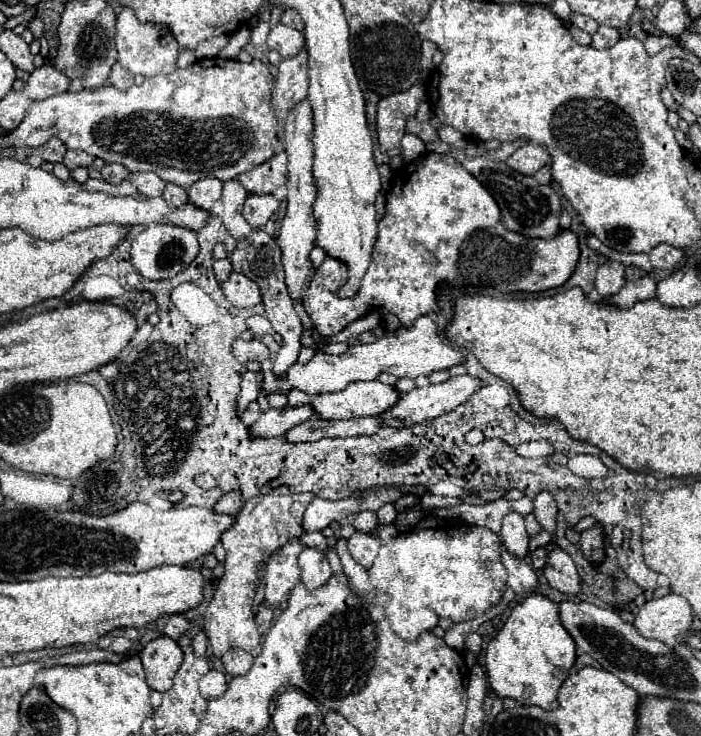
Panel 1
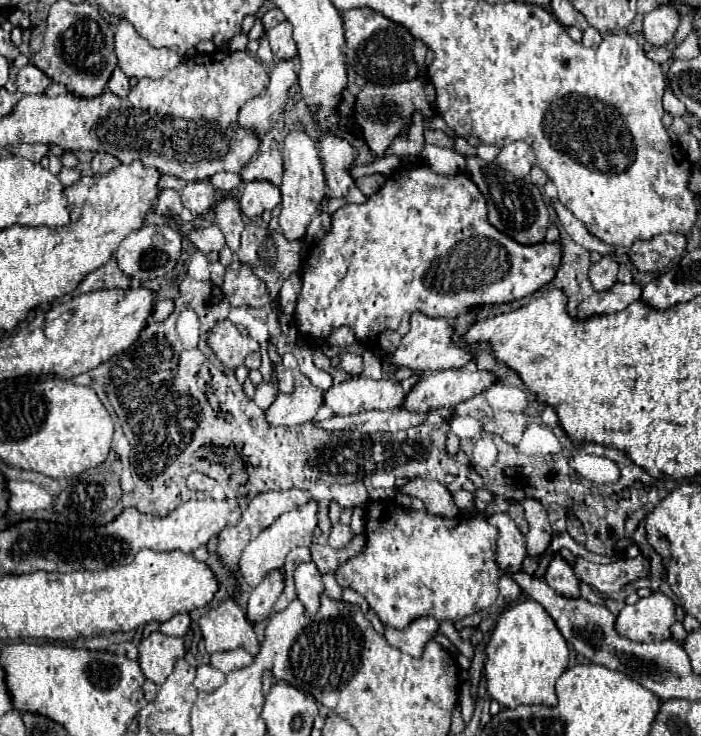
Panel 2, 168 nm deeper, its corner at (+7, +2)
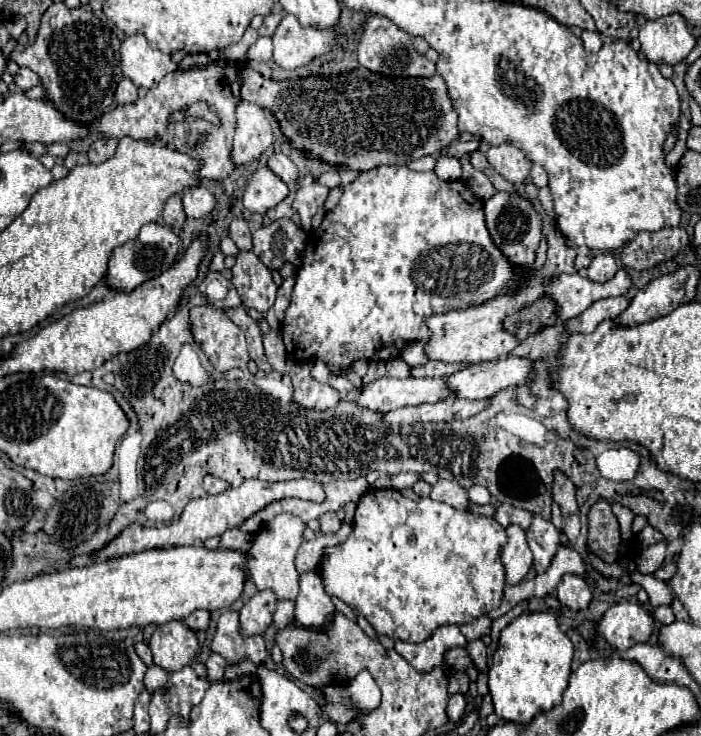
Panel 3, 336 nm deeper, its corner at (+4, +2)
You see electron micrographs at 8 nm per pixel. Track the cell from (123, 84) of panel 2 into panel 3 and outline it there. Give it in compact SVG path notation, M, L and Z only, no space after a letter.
M121 79L117 91L115 91L115 101L119 105L135 103L137 101L137 87L131 83L131 79Z

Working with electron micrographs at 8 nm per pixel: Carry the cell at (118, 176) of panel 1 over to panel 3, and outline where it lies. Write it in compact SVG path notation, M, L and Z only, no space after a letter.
M101 137L93 141L89 147L89 161L91 163L107 161L111 155L115 155L115 147L117 147L117 141L111 137Z

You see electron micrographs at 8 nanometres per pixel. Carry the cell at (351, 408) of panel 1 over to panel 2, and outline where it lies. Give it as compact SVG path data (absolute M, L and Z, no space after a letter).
M354 377L342 383L334 383L324 393L324 405L330 407L334 415L352 415L368 409L388 411L400 407L404 395L406 393L402 391L398 381Z

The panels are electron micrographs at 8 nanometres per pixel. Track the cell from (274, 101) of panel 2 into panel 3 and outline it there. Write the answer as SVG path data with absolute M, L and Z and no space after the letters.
M241 101L237 105L237 131L233 139L233 151L229 155L235 167L257 159L273 143L271 123L265 117L263 109L255 103Z

